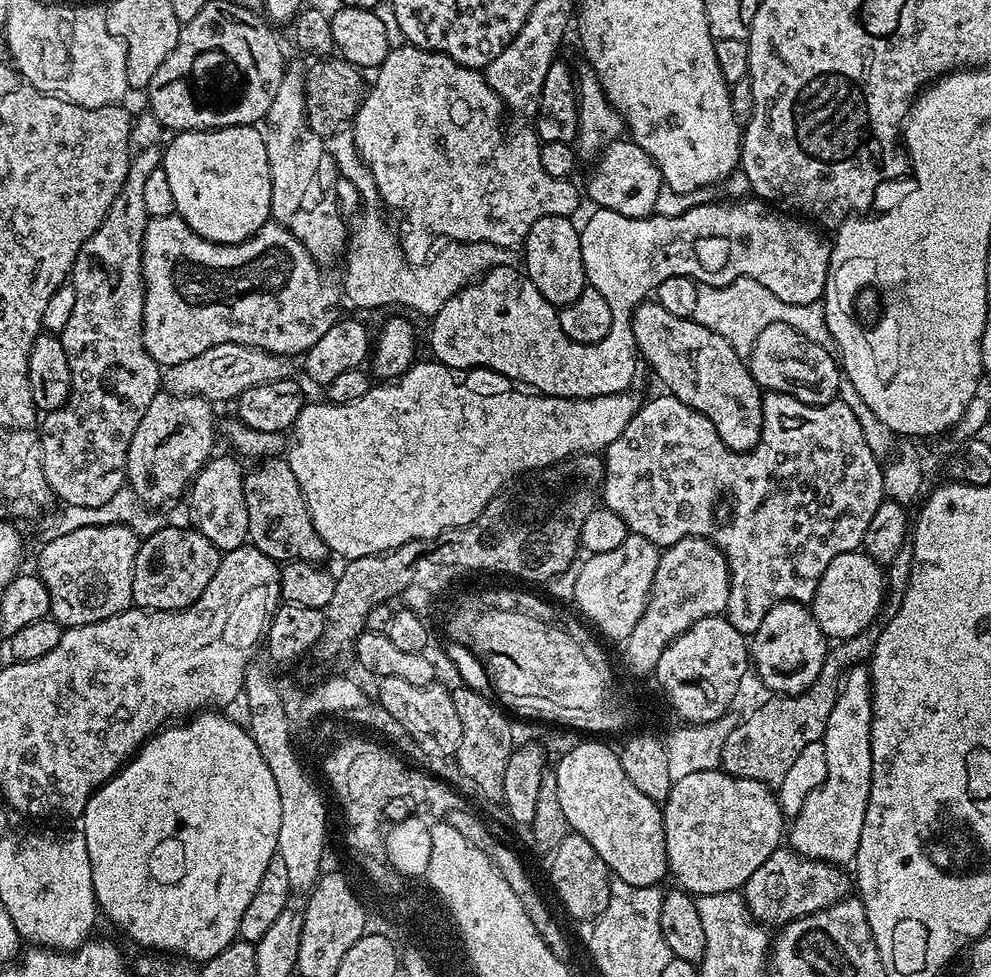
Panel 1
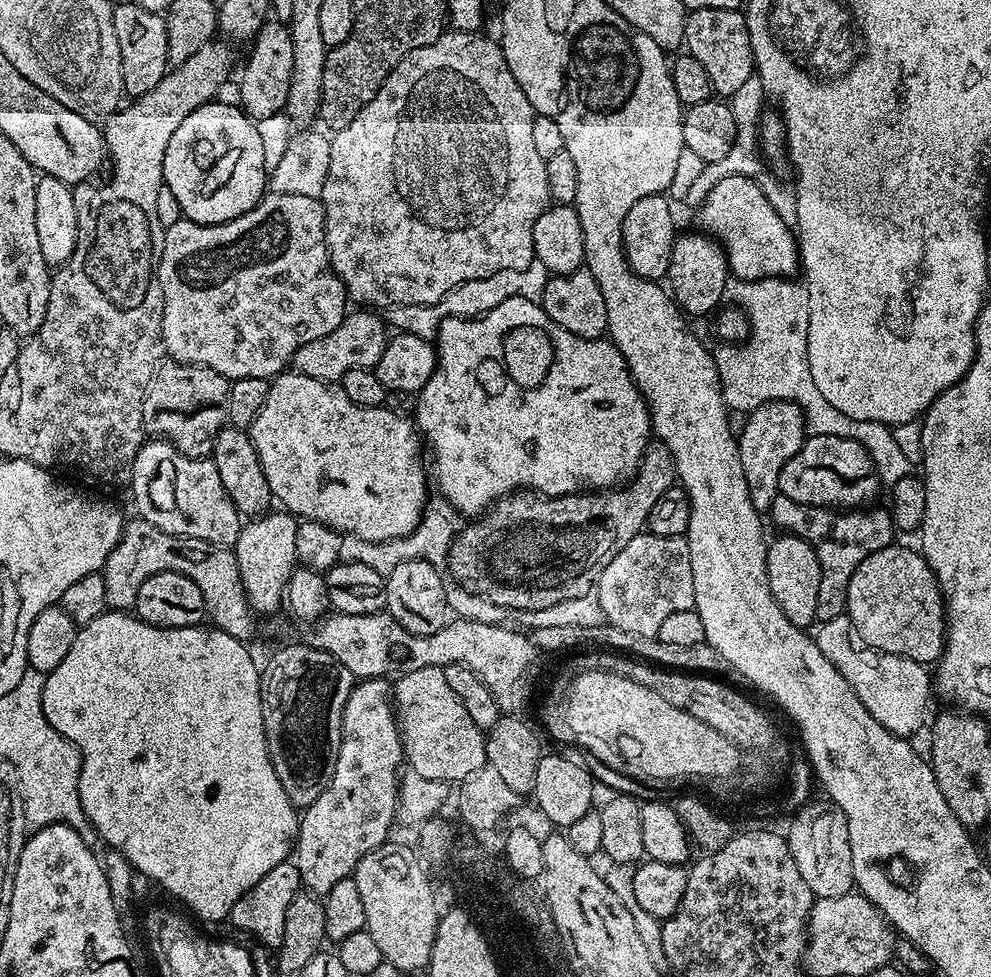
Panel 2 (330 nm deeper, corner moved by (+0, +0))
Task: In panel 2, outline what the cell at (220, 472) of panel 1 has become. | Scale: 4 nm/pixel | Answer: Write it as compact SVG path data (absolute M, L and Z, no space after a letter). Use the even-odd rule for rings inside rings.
M155 438L149 439L147 442L141 444L138 454L132 463L132 482L130 485L132 491L132 500L136 503L139 519L150 522L158 530L162 530L171 536L183 536L185 540L201 540L207 544L218 544L221 546L235 545L238 534L242 527L242 517L237 512L234 502L226 494L226 486L222 486L222 478L218 478L218 470L216 464L210 458L197 458L195 456L184 456L173 444L167 444L165 440L157 440Z

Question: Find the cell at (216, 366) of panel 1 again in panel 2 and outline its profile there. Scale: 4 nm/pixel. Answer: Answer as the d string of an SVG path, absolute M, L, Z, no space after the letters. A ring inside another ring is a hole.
M353 311L345 315L338 330L330 330L326 338L318 338L298 349L291 358L291 367L304 376L325 382L339 382L346 374L346 370L375 369L378 358L382 358L382 350L388 345L390 336L389 333L384 333L385 321L381 317L380 321L375 311L356 311L360 312Z

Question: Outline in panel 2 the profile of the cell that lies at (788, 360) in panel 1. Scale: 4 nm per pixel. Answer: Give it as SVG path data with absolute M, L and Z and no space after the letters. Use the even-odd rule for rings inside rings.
M769 400L757 404L747 413L744 429L739 429L738 443L740 446L740 461L742 474L746 478L746 490L750 492L750 502L754 502L754 510L761 514L772 511L774 498L780 495L778 474L782 466L798 450L804 446L806 425L804 409L790 400Z

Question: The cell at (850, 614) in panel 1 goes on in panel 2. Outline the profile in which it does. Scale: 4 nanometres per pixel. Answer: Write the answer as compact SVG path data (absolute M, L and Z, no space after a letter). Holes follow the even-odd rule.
M896 547L870 554L854 570L846 589L846 615L862 642L871 648L932 666L940 659L946 643L944 595L923 555Z

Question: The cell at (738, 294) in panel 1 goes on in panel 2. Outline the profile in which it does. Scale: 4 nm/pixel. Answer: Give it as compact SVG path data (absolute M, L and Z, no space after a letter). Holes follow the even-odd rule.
M788 278L750 280L737 283L737 288L731 289L730 300L732 296L733 302L748 315L748 324L752 327L752 333L749 334L745 344L737 345L736 342L724 342L721 343L720 349L715 349L714 359L720 375L720 386L724 389L725 405L733 413L747 414L752 411L755 405L769 400L790 400L793 404L804 409L804 422L811 435L837 436L861 444L868 451L872 463L876 466L876 474L880 477L881 485L891 486L894 482L913 475L914 465L910 462L910 458L906 458L906 454L900 456L902 449L898 447L898 442L892 444L894 434L889 425L855 420L842 414L842 410L834 410L834 406L830 406L830 402L826 402L826 398L822 398L818 386L814 386L814 378L810 374L808 365L808 289L803 283L791 283L794 282Z

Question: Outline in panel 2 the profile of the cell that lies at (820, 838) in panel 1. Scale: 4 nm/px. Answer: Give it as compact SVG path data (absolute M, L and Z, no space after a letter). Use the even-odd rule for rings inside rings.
M846 614L823 621L815 629L814 639L818 650L826 654L826 658L838 670L838 674L842 674L846 682L850 682L862 706L866 706L866 710L878 722L882 722L882 726L886 726L888 732L912 738L923 726L924 715L928 712L928 699L933 699L934 696L934 684L925 665L871 648L866 642L862 642L858 630L854 630Z

